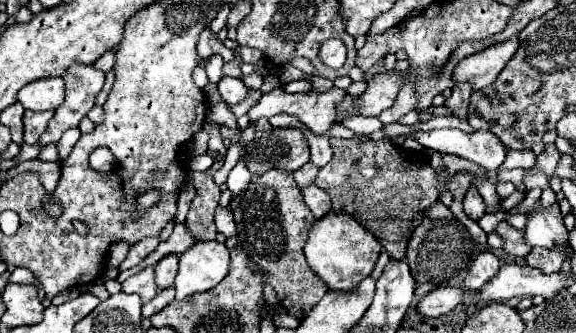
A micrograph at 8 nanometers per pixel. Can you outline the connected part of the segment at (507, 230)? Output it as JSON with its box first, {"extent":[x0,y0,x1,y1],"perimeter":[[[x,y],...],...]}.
{"extent":[496,221,532,257],"perimeter":[[[502,221],[498,227],[496,227],[496,233],[504,239],[504,251],[508,255],[514,255],[514,257],[526,257],[530,253],[532,247],[526,245],[526,241],[522,241],[522,231],[514,229],[512,225],[508,225],[506,221]]]}

